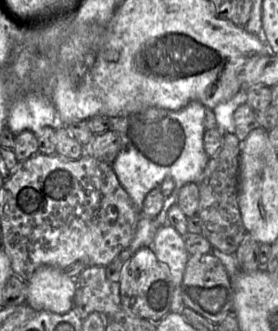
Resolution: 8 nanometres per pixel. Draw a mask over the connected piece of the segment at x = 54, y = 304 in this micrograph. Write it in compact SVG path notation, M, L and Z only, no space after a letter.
M41 266L27 281L26 303L35 311L65 314L73 309L75 280L62 269Z

